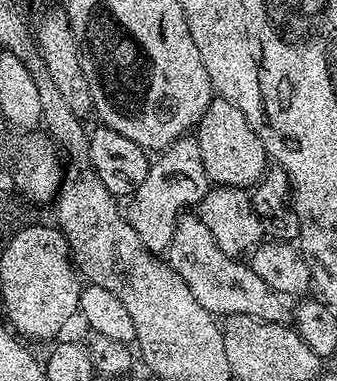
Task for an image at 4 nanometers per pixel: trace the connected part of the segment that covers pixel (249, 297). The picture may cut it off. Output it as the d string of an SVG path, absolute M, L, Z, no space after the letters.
M186 213L177 221L177 228L167 248L169 268L195 293L195 301L203 305L214 317L246 315L261 319L265 323L285 323L290 318L290 308L285 308L286 300L278 291L271 289L259 273L249 268L248 262L223 253L211 237L211 229L203 225L200 214Z

